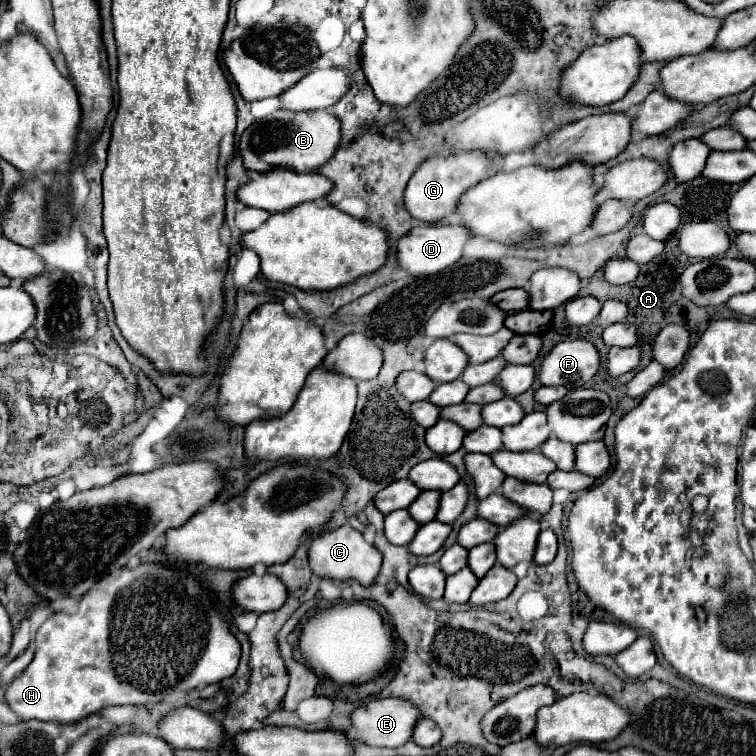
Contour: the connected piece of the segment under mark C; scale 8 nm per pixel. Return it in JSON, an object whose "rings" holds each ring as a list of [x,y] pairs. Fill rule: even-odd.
{"rings":[[[342,525],[334,531],[324,531],[310,541],[308,565],[312,573],[316,573],[318,577],[328,577],[328,579],[338,579],[338,581],[358,579],[362,585],[370,585],[380,571],[382,555],[374,545],[362,539],[360,531],[352,529],[350,525]]]}

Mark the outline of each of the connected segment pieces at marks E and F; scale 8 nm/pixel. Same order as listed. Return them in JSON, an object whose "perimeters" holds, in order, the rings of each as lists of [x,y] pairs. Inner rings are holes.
{"perimeters":[[[[374,699],[362,707],[356,707],[350,713],[350,721],[352,727],[358,731],[358,739],[370,747],[400,747],[406,741],[410,741],[412,737],[412,729],[416,725],[416,721],[420,719],[420,711],[416,709],[416,705],[412,705],[410,701],[404,699]]],[[[574,339],[556,343],[542,359],[540,381],[542,385],[564,385],[576,389],[588,383],[600,369],[600,355],[590,341]]]]}

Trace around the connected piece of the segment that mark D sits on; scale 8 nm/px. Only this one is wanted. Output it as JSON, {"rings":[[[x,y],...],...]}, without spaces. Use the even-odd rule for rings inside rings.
{"rings":[[[420,225],[408,231],[404,237],[398,239],[398,267],[410,275],[434,275],[446,267],[452,267],[462,257],[462,247],[472,235],[462,225]]]}

